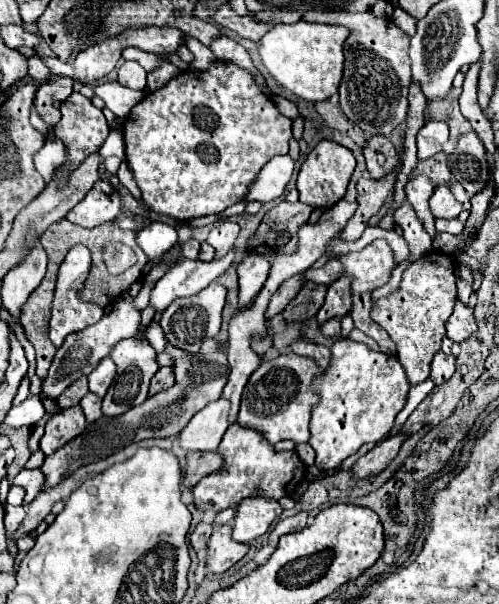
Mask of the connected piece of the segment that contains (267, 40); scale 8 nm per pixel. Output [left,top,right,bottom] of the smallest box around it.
[259,22,347,102]

